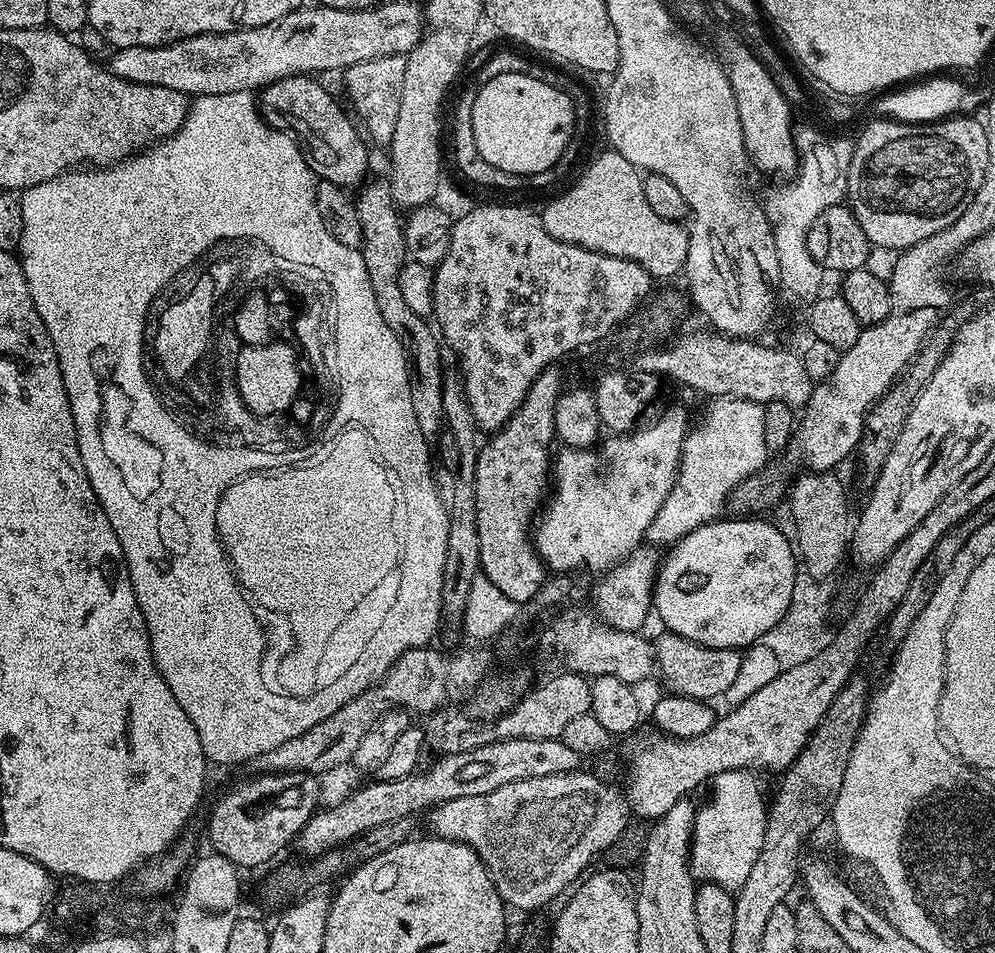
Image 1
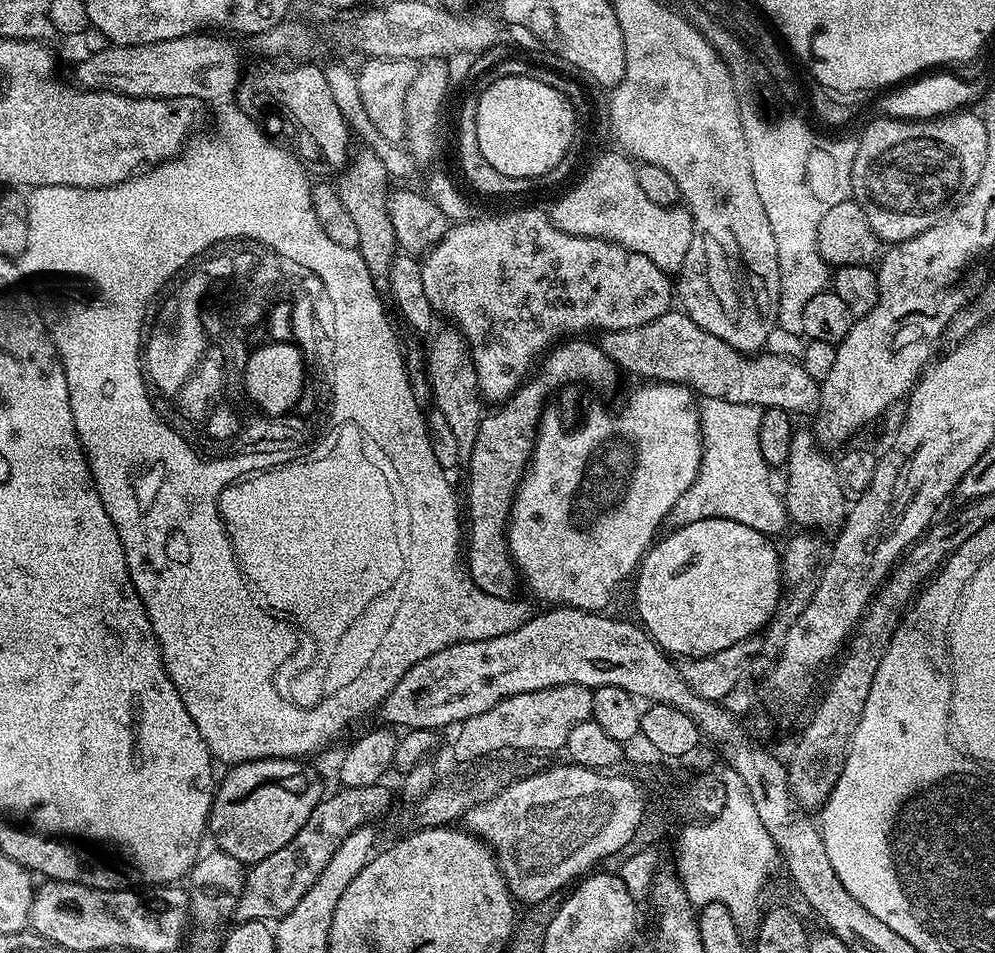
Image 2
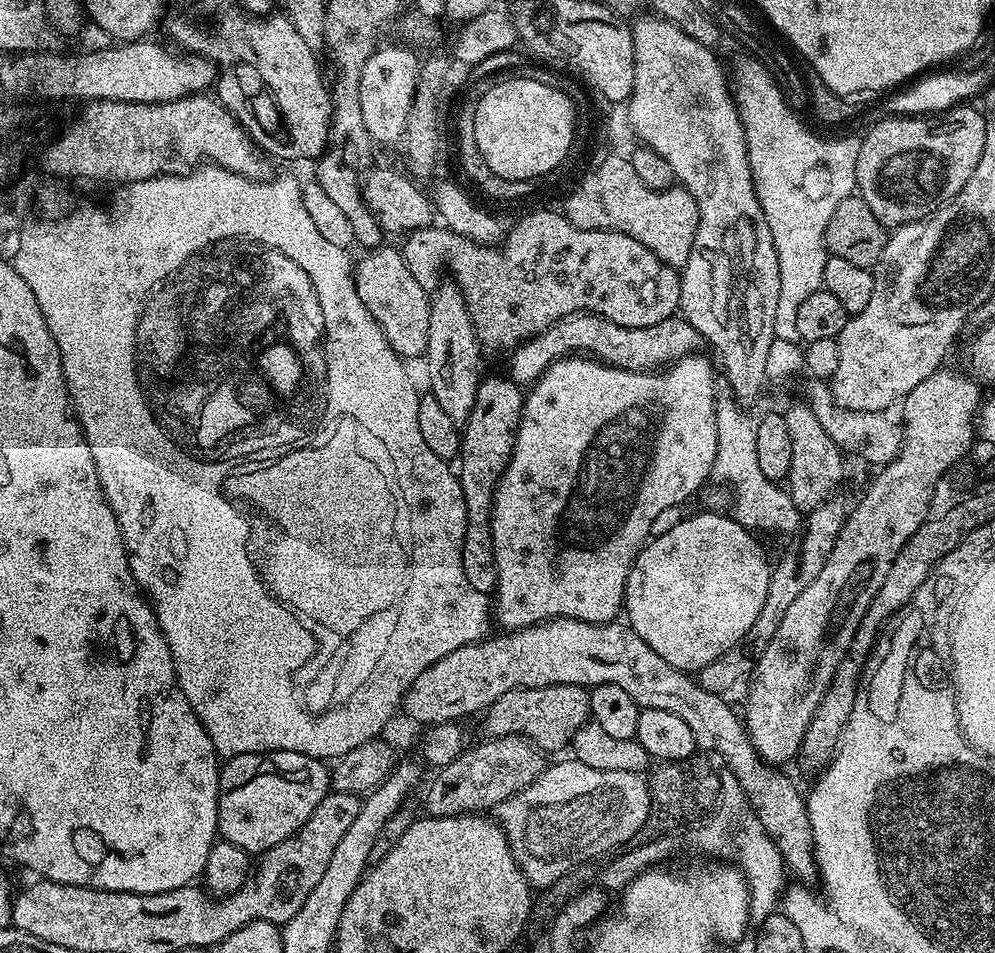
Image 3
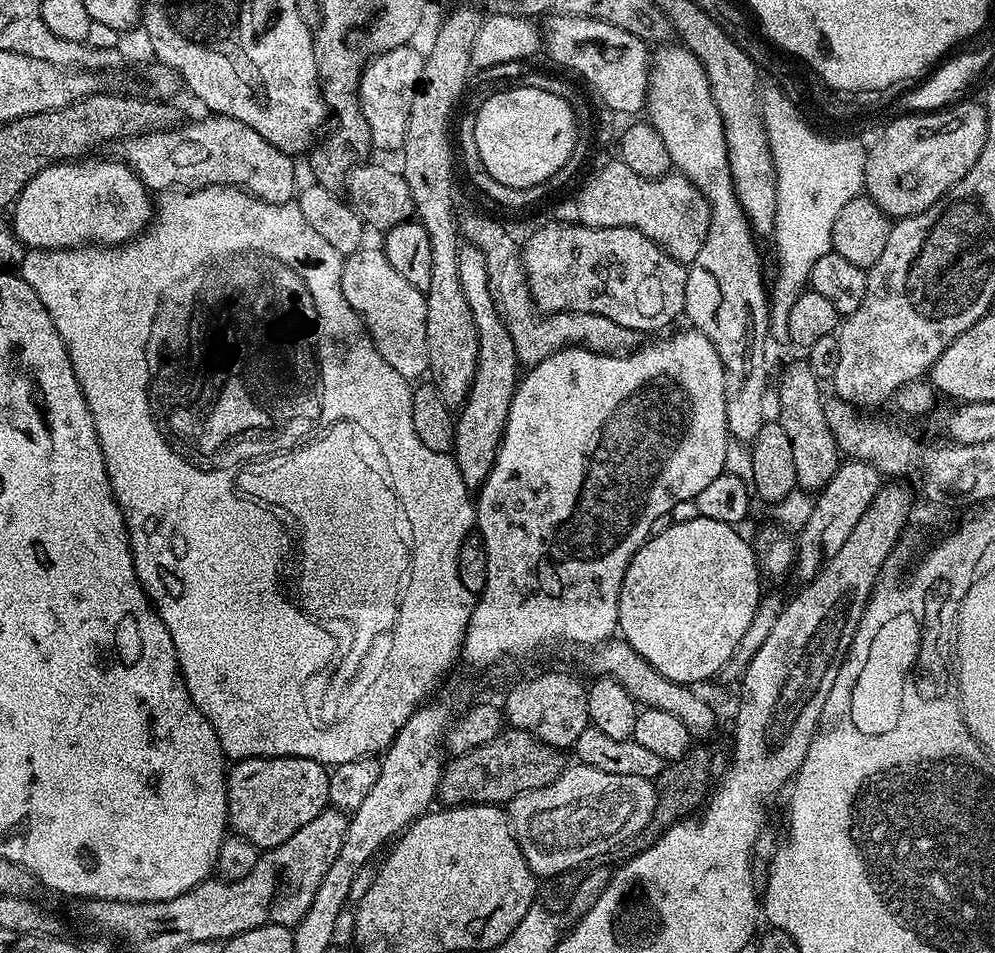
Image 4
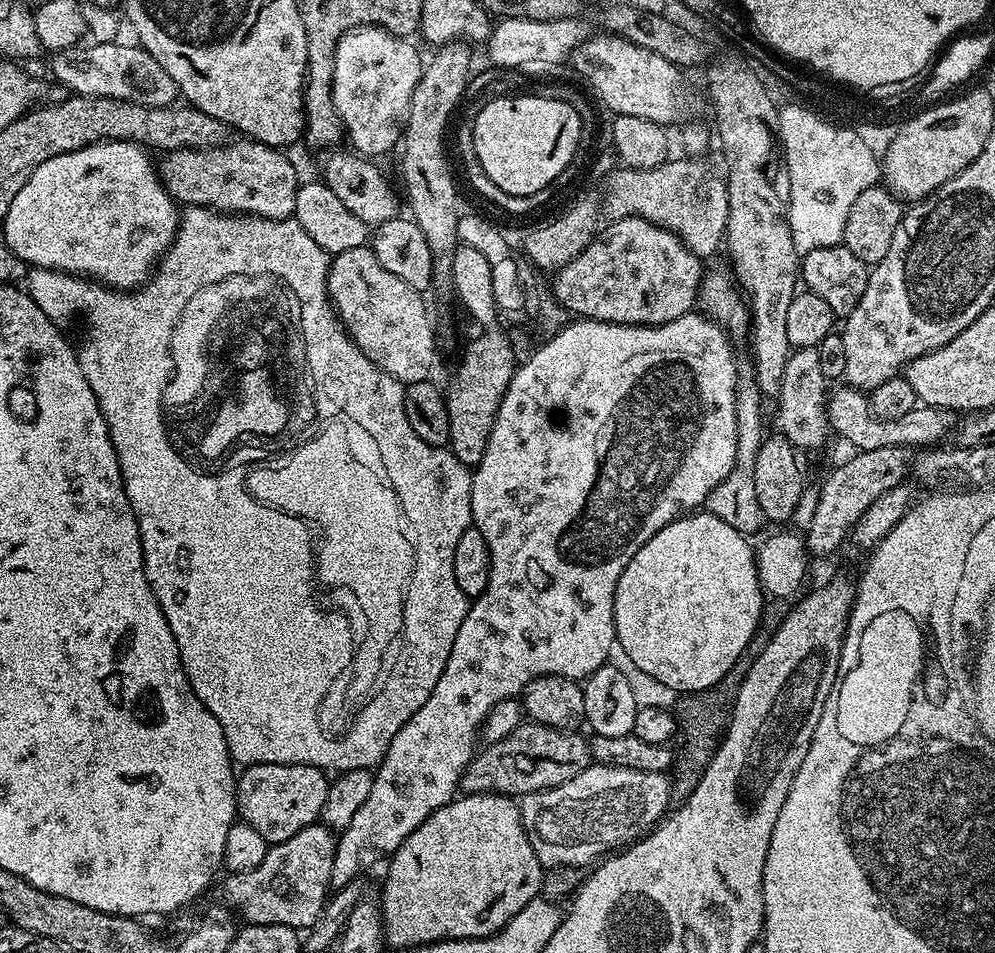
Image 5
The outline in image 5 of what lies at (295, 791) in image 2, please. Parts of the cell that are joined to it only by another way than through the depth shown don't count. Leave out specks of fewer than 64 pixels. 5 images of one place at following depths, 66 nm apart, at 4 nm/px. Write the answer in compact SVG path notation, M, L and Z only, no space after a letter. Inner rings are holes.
M249 764L239 773L236 782L236 810L243 823L254 826L258 834L270 846L286 842L286 838L294 838L298 830L317 823L320 811L326 802L326 794L330 783L325 769L315 768L309 764Z

